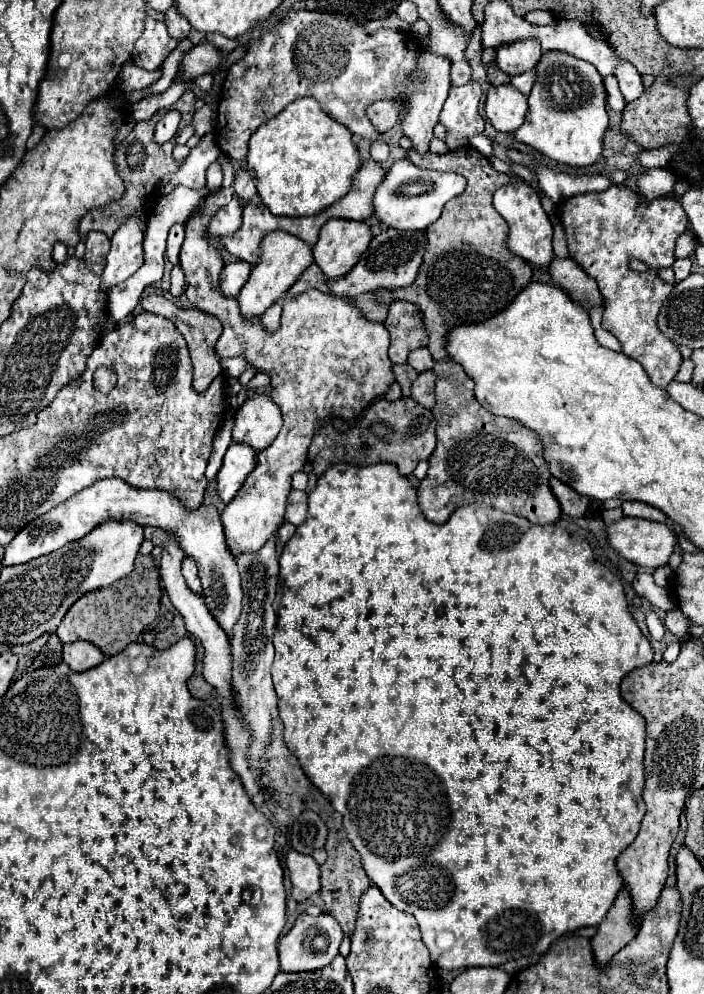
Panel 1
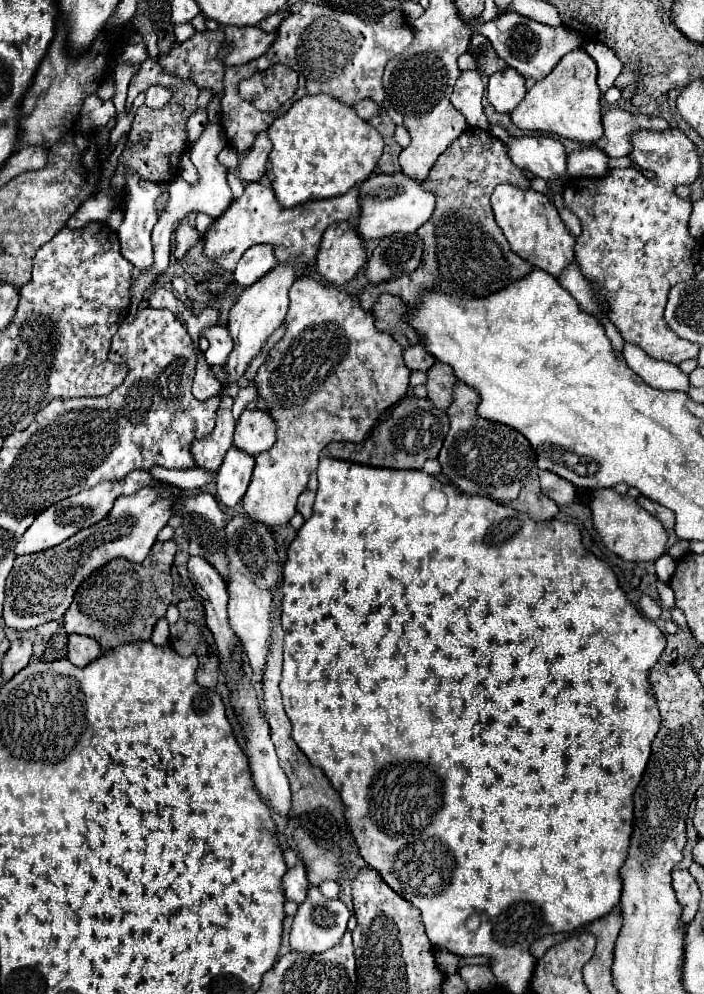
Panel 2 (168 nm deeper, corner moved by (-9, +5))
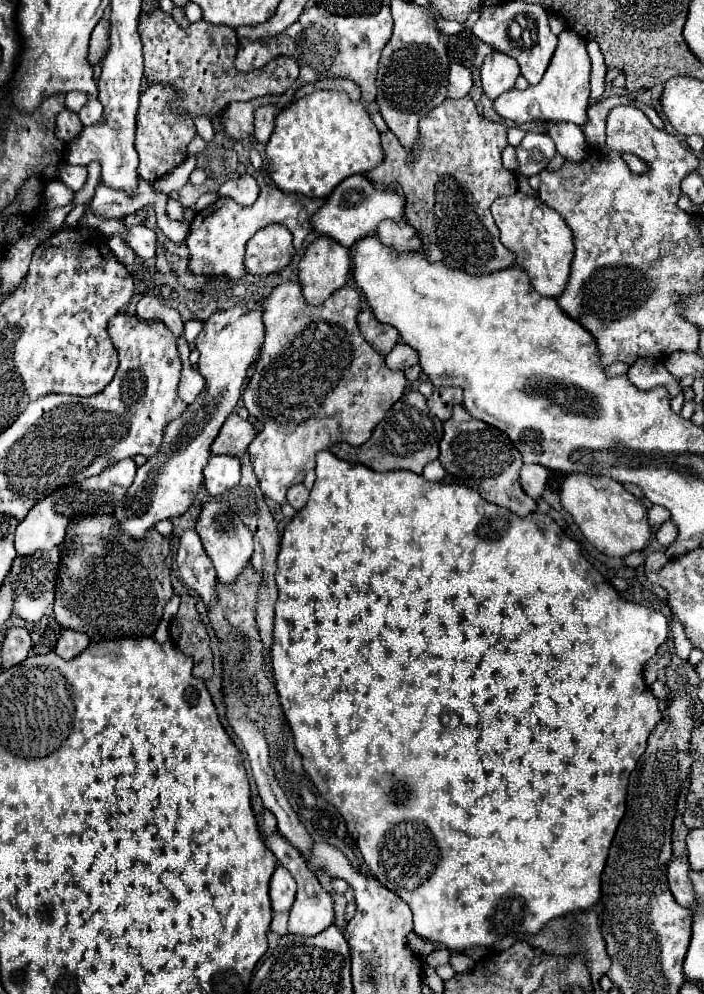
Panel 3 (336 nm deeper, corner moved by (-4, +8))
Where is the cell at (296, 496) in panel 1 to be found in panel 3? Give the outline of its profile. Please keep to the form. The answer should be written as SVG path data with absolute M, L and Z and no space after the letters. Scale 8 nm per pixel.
M303 484L293 486L293 488L289 490L289 494L287 494L287 502L289 502L295 510L301 510L301 508L307 504L307 500L309 500L309 490L307 490Z

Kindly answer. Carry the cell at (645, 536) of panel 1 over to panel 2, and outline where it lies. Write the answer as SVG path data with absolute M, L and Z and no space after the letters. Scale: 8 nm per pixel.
M598 489L592 493L588 505L592 513L592 523L602 537L602 543L620 559L636 561L636 563L656 561L660 555L666 553L668 535L662 523L654 515L650 515L646 509L642 509L638 501L632 499L630 495L620 495L614 489Z

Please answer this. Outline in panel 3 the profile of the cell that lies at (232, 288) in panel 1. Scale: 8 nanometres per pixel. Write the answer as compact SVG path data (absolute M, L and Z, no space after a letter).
M283 226L259 230L245 250L245 270L249 274L273 274L283 270L293 258L293 238Z

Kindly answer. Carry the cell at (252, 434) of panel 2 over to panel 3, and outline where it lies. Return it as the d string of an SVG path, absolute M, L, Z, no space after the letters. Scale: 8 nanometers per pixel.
M233 412L217 436L217 442L213 442L213 454L229 454L241 458L241 454L247 452L247 446L255 440L257 430L249 420L243 420L237 412Z

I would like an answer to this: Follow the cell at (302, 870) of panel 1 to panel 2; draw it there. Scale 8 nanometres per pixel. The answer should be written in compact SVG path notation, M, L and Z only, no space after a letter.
M296 861L296 865L288 869L284 875L284 897L286 901L302 903L306 897L306 889L308 889L308 881L306 881L304 863Z

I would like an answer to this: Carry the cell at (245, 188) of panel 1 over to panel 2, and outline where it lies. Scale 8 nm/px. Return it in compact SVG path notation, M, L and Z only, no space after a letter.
M266 131L258 133L254 147L250 149L250 153L238 165L238 177L246 183L260 181L264 177L264 171L266 171L266 161L268 161L270 149L272 149L272 145L270 145Z

